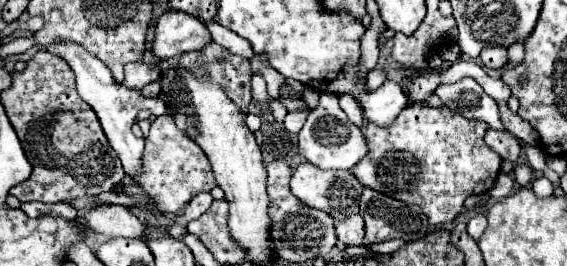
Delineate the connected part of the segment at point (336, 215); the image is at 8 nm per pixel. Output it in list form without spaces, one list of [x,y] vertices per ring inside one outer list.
[[[302,162],[294,170],[294,174],[290,178],[290,188],[292,188],[292,194],[298,200],[302,200],[306,206],[328,212],[336,222],[340,222],[360,210],[358,206],[360,206],[360,196],[364,190],[364,186],[356,180],[356,176],[350,170],[322,170],[310,162]]]

